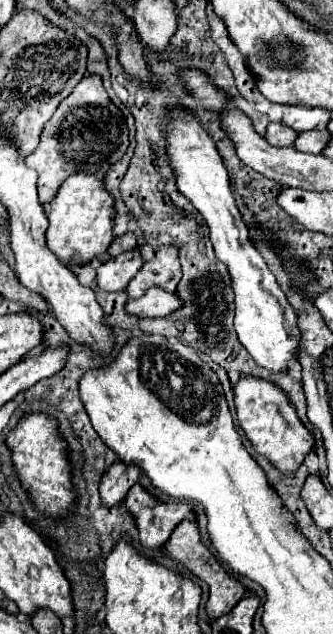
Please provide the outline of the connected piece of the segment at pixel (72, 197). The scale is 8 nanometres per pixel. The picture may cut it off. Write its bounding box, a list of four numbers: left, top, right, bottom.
[46,173,114,267]

